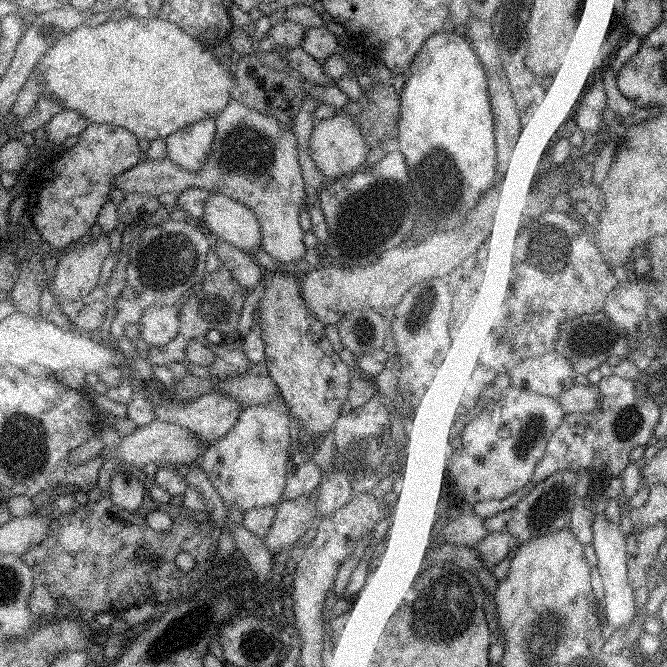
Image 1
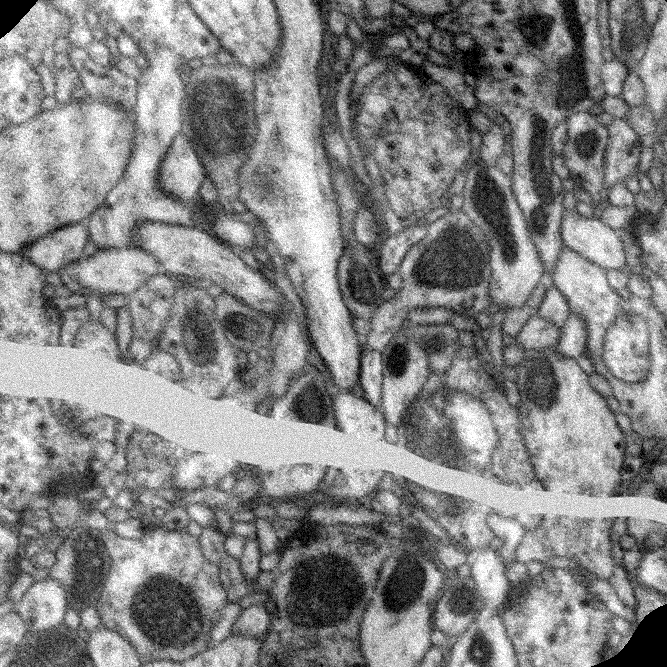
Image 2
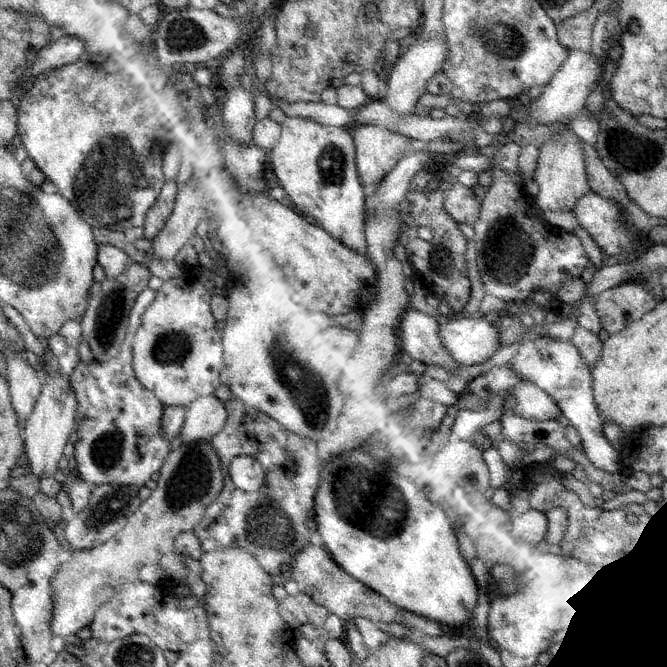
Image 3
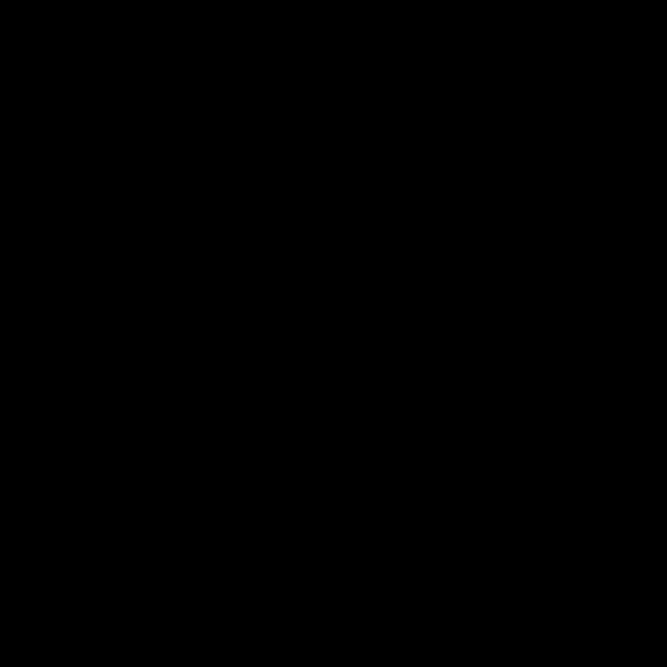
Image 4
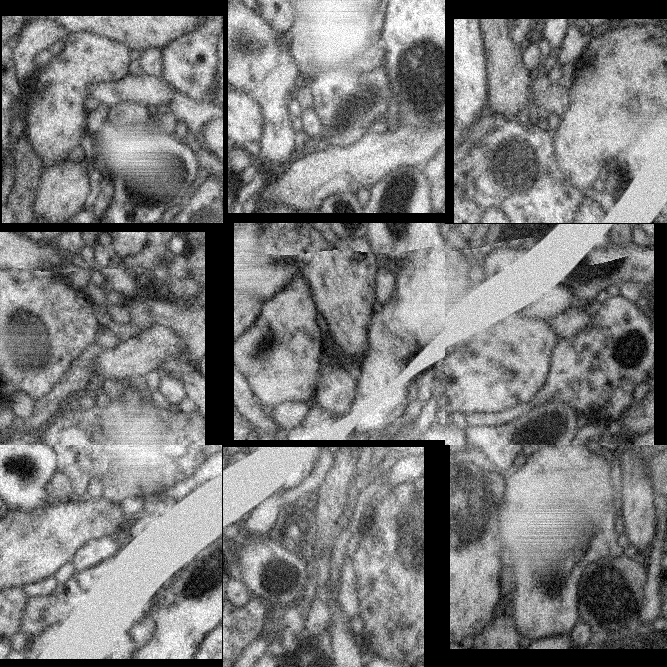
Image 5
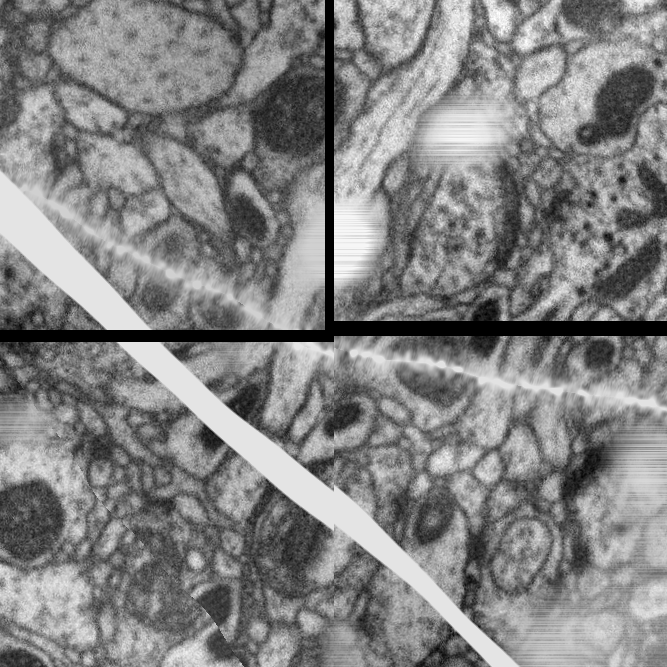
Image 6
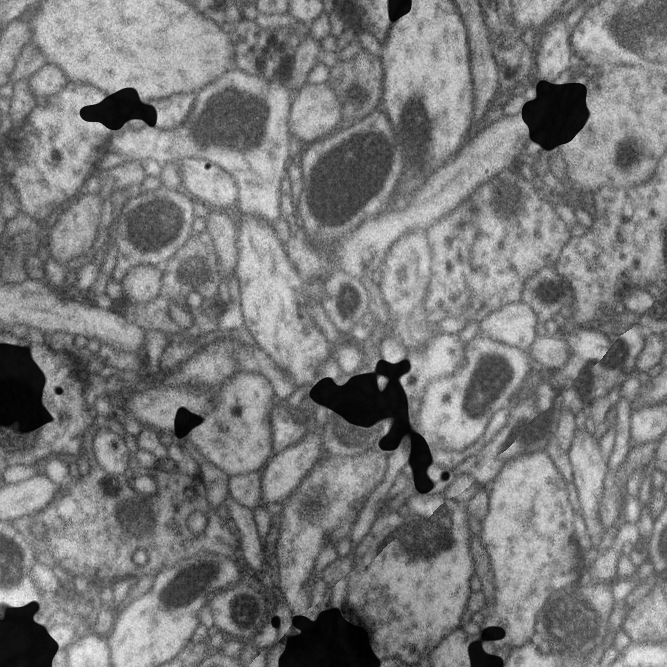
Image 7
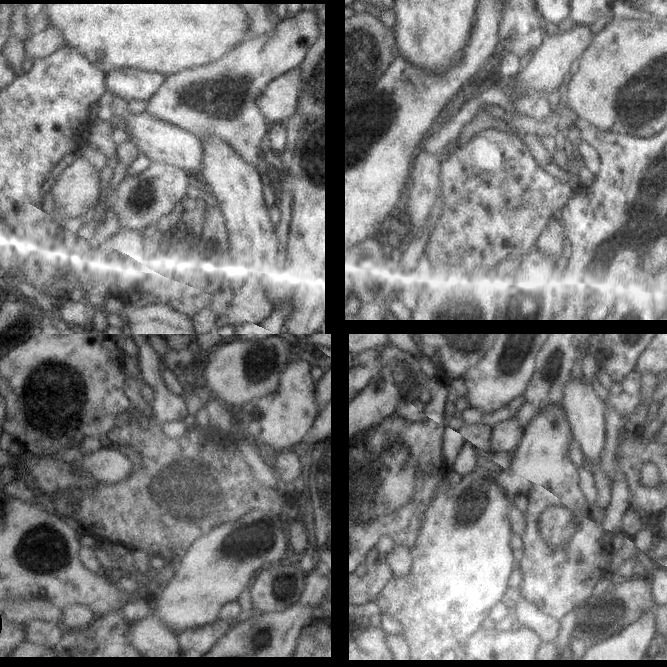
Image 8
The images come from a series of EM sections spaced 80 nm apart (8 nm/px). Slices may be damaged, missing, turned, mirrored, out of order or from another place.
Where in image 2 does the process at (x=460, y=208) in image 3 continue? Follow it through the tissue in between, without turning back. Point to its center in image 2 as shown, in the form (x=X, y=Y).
(x=162, y=366)

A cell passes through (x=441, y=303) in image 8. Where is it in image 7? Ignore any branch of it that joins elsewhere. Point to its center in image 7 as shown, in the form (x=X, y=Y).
(x=442, y=356)

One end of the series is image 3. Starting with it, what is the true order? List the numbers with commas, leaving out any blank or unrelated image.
3, 5, 1, 7, 8, 2, 6

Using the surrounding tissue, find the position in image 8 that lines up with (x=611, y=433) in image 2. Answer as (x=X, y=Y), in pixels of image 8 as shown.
(x=502, y=575)

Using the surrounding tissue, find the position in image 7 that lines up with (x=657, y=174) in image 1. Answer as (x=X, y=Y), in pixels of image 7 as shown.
(x=614, y=128)

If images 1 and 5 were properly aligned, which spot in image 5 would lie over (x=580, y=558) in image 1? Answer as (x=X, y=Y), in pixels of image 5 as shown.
(x=602, y=464)

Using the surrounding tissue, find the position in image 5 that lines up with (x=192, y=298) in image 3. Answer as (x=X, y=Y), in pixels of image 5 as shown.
(x=445, y=386)

